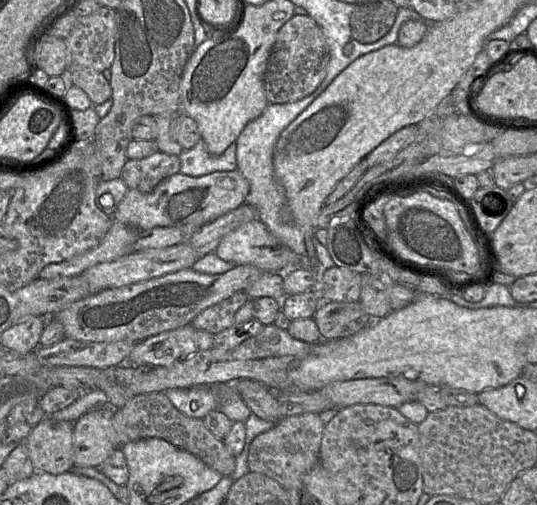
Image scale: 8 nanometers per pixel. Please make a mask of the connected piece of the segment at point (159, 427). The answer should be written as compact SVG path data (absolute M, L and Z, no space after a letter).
M164 392L131 397L124 407L115 409L112 426L116 432L117 444L120 449L128 442L144 438L160 438L197 456L223 476L229 476L235 470L235 456L226 447L224 441L215 437L207 429L202 419L188 417L179 411Z

